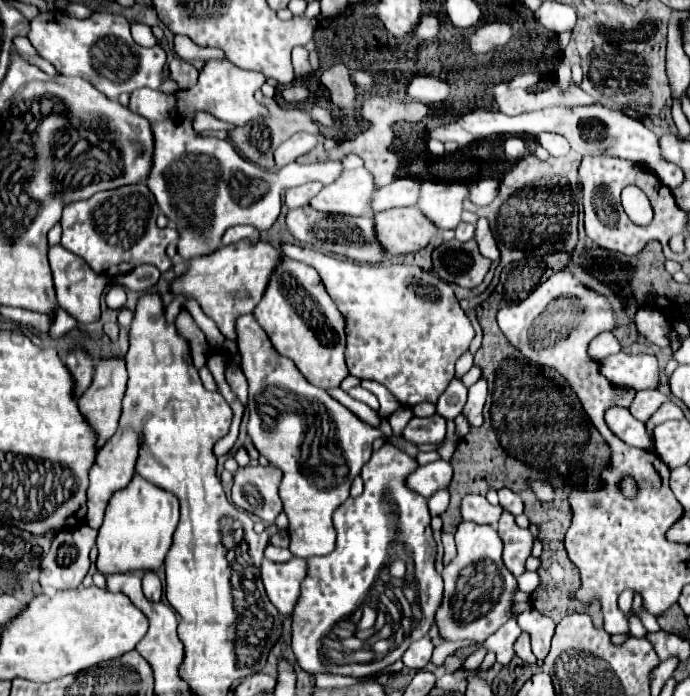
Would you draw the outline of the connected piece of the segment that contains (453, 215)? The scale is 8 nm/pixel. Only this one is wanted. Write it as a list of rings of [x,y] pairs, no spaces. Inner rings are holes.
[[[423,181],[418,208],[430,220],[446,230],[454,230],[462,222],[462,202],[468,198],[468,186],[443,181]]]

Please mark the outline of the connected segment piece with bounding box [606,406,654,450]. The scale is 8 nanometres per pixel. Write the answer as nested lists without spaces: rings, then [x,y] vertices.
[[[618,406],[610,408],[606,412],[606,422],[620,440],[626,440],[626,444],[638,446],[638,448],[644,448],[644,450],[654,448],[654,438],[646,430],[646,424],[636,420],[628,410],[618,408]]]

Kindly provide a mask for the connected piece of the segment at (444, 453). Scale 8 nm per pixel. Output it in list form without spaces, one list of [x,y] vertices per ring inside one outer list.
[[[447,420],[447,433],[446,436],[441,443],[441,445],[438,447],[437,452],[439,453],[442,460],[446,462],[450,462],[456,447],[457,443],[459,441],[458,438],[456,438],[456,435],[454,434],[455,430],[455,423],[453,420]]]

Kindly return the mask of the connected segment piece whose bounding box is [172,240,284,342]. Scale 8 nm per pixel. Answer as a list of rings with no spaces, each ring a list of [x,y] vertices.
[[[240,240],[236,244],[220,246],[218,252],[212,252],[210,256],[200,256],[190,260],[188,272],[172,282],[172,292],[176,296],[196,298],[202,310],[216,322],[224,338],[236,342],[236,318],[254,310],[254,306],[262,298],[262,292],[266,292],[270,272],[278,268],[282,258],[284,256],[264,240],[258,242]]]

